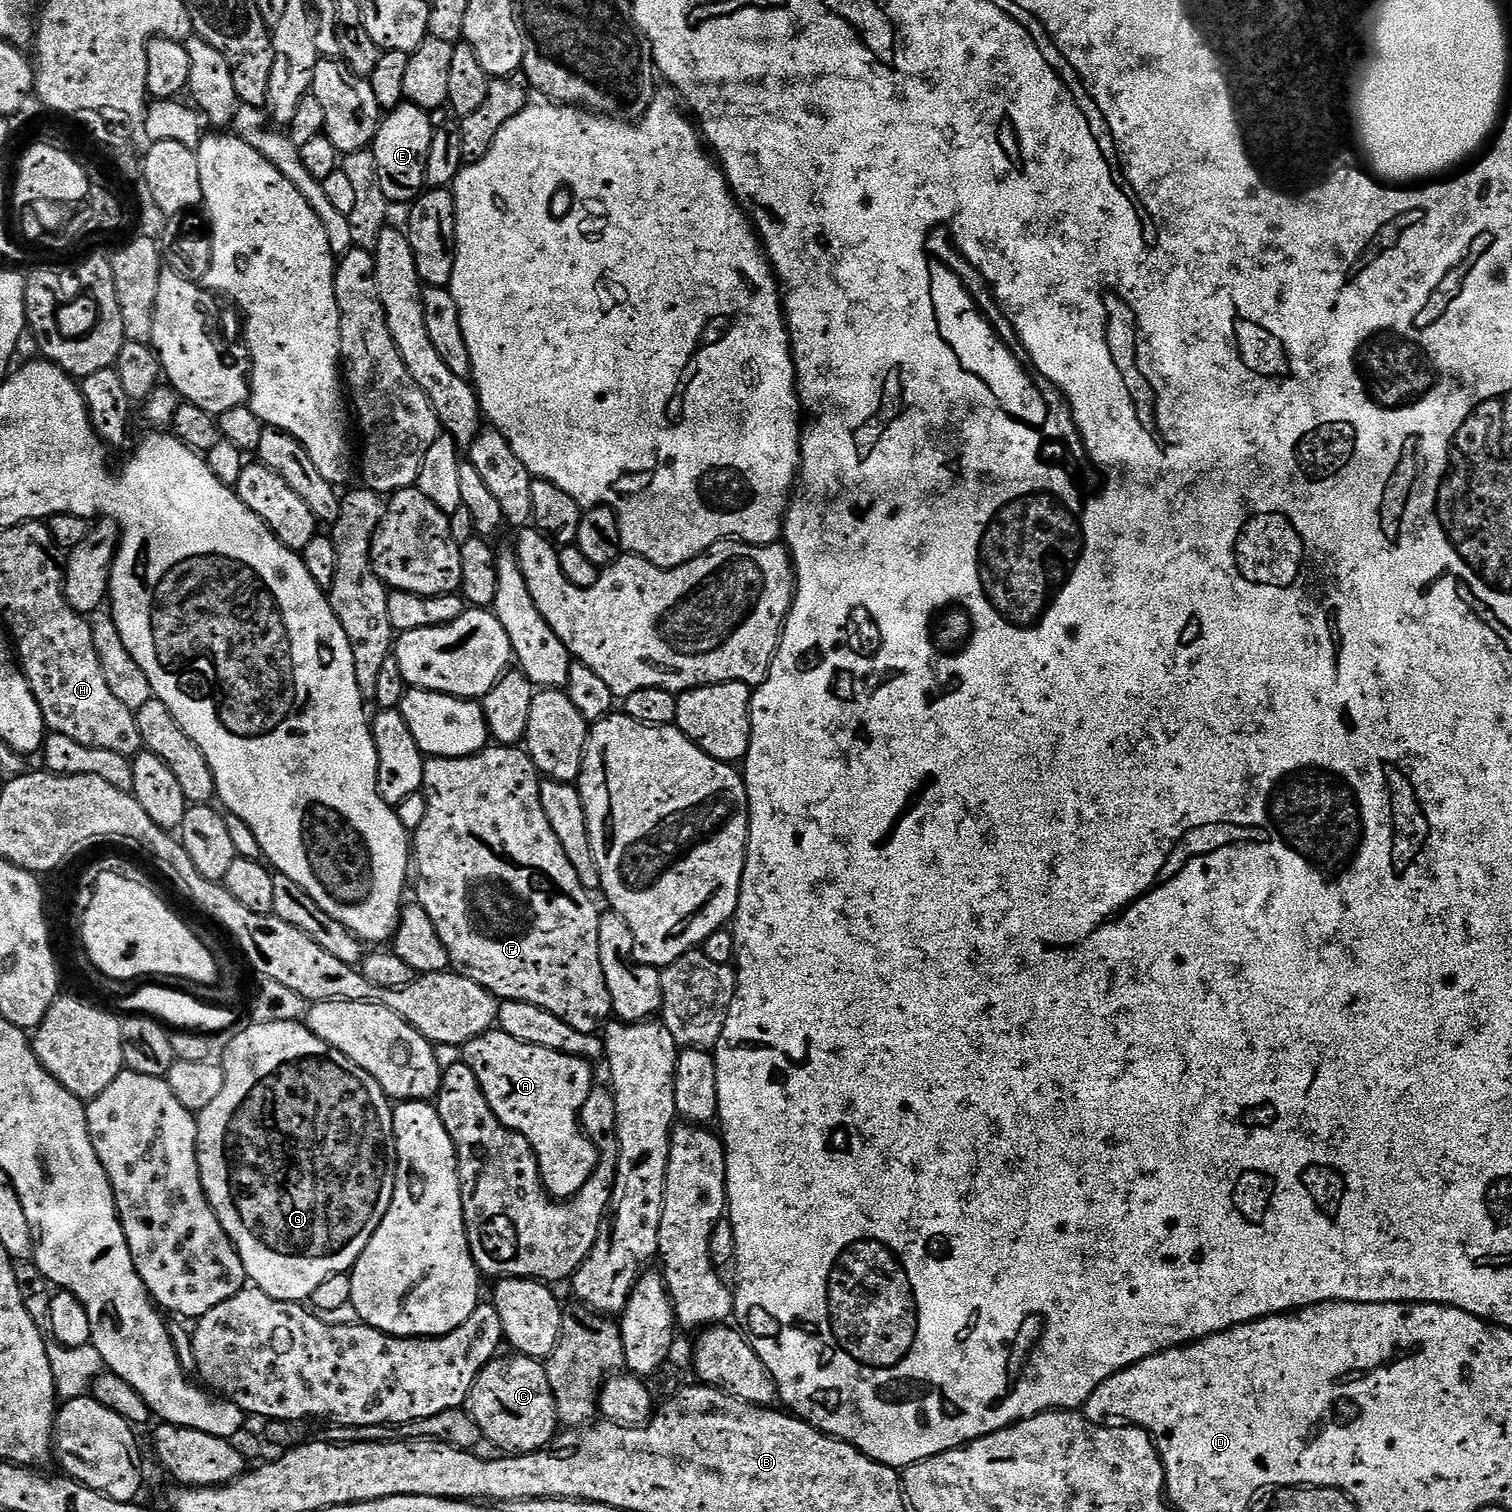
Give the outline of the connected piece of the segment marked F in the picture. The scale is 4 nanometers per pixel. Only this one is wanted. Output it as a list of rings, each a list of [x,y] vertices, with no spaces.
[[[489,746],[474,756],[429,759],[424,765],[422,789],[428,798],[426,819],[414,833],[414,868],[415,871],[416,868],[420,871],[415,899],[426,910],[426,914],[430,914],[430,922],[434,922],[438,938],[442,938],[442,946],[446,946],[448,963],[460,975],[478,982],[478,986],[482,986],[501,1001],[530,1002],[562,1018],[562,1022],[574,1026],[574,1030],[596,1034],[609,1023],[613,1015],[610,990],[606,986],[606,978],[602,972],[602,958],[598,950],[598,926],[602,912],[601,909],[596,909],[595,902],[588,897],[591,896],[589,889],[582,886],[574,866],[570,866],[570,858],[566,858],[566,850],[562,850],[562,842],[558,842],[558,834],[554,834],[554,826],[550,826],[550,818],[546,818],[546,810],[542,810],[541,779],[535,762],[520,746]]]

